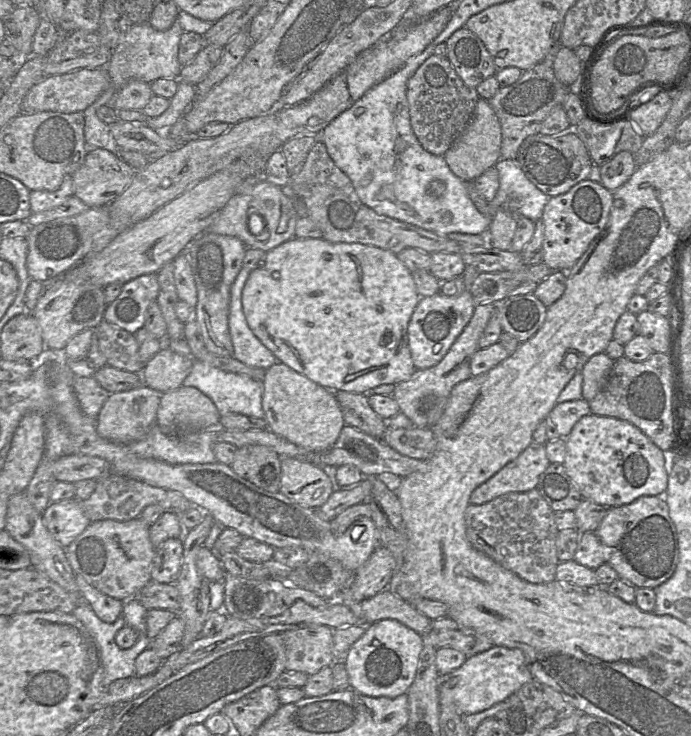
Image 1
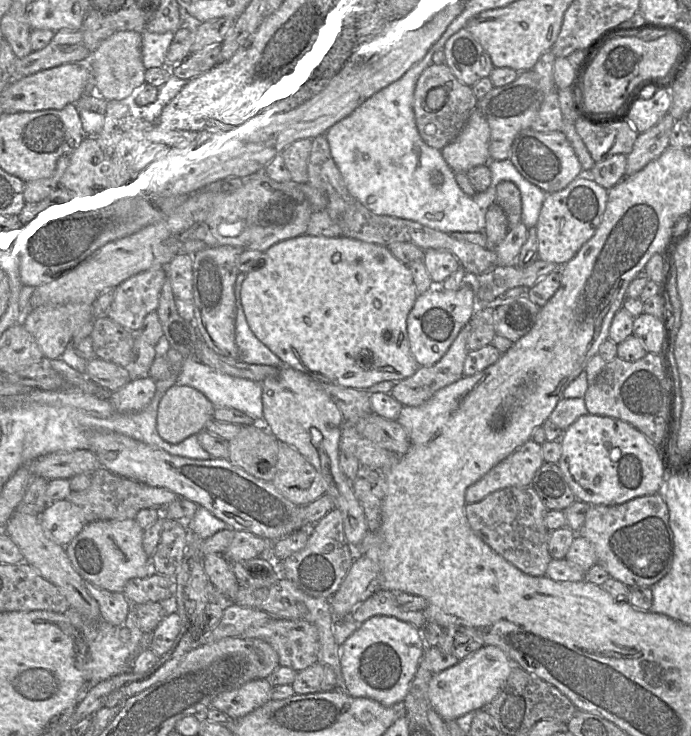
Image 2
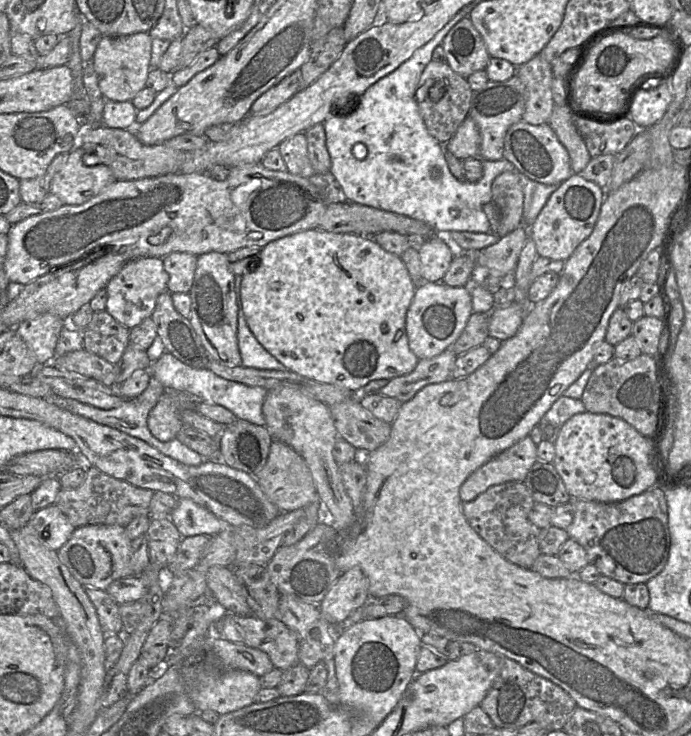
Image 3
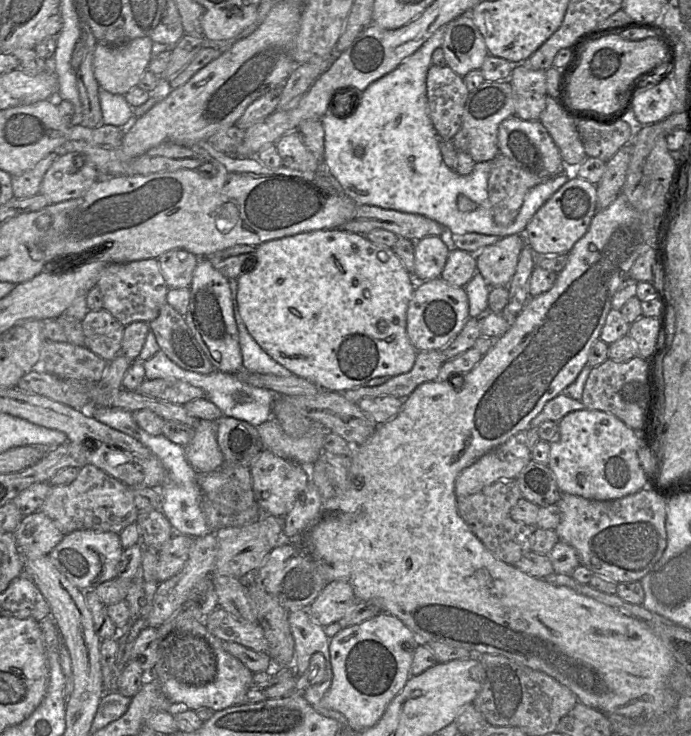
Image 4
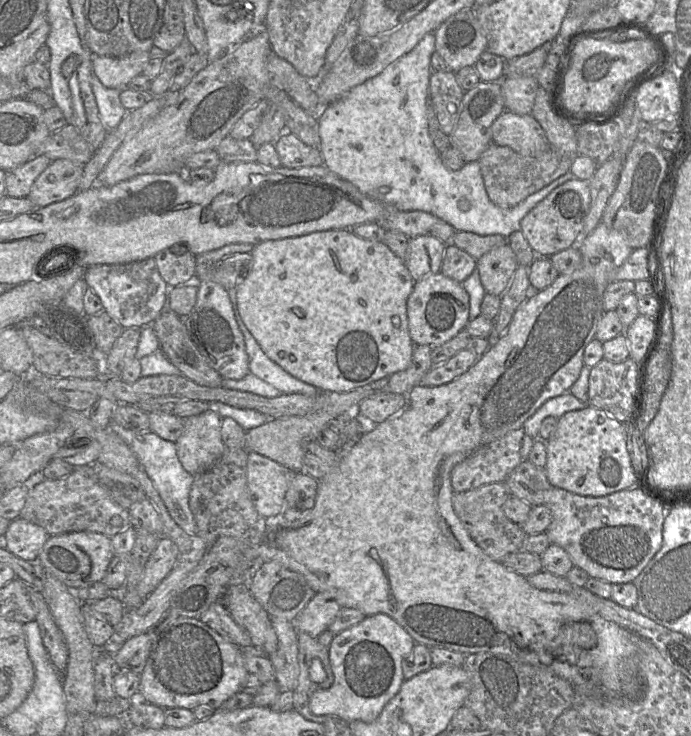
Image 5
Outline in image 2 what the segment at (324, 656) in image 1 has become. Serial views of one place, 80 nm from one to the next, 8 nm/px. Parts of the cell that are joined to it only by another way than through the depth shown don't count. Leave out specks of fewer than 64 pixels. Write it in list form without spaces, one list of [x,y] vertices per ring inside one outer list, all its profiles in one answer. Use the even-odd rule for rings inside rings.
[[[271,618],[261,626],[247,629],[241,638],[260,639],[267,642],[278,654],[279,666],[290,668],[296,672],[318,663],[318,631],[313,624],[305,620]]]

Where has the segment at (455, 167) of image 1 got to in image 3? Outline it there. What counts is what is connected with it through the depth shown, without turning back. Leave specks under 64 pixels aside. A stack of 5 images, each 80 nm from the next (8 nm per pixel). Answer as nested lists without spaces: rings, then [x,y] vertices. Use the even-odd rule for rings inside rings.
[[[467,116],[452,138],[443,146],[460,160],[479,157],[480,133],[473,119]]]

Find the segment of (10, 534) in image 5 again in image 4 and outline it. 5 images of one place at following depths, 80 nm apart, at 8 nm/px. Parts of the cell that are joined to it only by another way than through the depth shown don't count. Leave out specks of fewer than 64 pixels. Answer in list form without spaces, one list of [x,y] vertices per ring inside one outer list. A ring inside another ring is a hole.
[[[42,511],[25,516],[13,533],[24,558],[48,555],[64,537],[54,521]]]

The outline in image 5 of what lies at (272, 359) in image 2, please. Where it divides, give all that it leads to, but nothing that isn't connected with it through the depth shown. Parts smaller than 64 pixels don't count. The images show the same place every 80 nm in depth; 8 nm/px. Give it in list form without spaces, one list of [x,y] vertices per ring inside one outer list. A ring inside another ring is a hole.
[[[236,287],[231,288],[228,293],[235,320],[244,337],[249,358],[249,373],[274,386],[284,394],[297,393],[307,396],[319,394],[321,391],[318,388],[293,377],[267,357],[241,319],[236,299]]]

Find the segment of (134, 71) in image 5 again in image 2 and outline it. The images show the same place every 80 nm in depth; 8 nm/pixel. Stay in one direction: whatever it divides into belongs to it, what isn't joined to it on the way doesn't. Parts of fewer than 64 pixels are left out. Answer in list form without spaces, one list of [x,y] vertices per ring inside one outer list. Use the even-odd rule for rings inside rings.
[[[117,31],[106,38],[91,54],[87,64],[93,75],[96,93],[107,102],[129,101],[146,83],[142,61],[142,34],[138,31]]]

